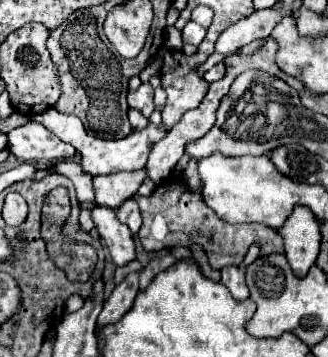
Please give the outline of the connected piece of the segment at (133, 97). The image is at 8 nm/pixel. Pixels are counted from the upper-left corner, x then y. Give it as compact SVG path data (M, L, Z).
M143 83L137 91L129 91L127 95L127 101L129 101L129 107L137 109L143 113L143 117L151 117L153 113L153 87L149 83Z

